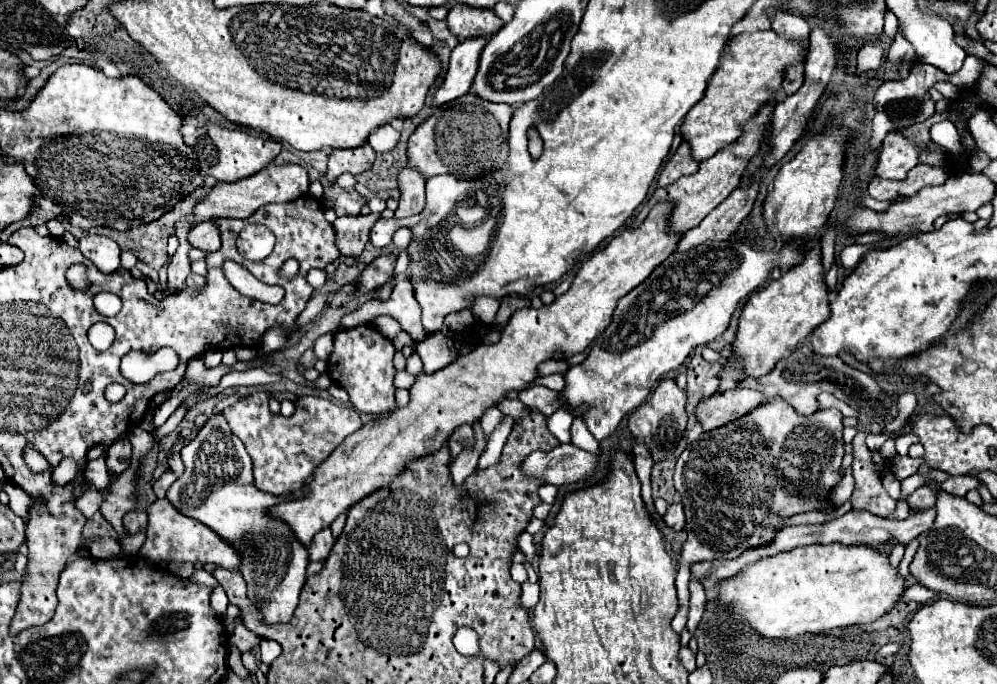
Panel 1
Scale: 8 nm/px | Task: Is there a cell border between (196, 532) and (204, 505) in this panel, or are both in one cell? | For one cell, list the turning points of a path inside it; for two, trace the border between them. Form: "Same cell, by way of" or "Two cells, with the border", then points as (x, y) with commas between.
Two cells, with the border (166, 500), (172, 502), (172, 505), (182, 515), (191, 517), (209, 527), (209, 530), (217, 533), (223, 539), (223, 542), (226, 542), (233, 548)

